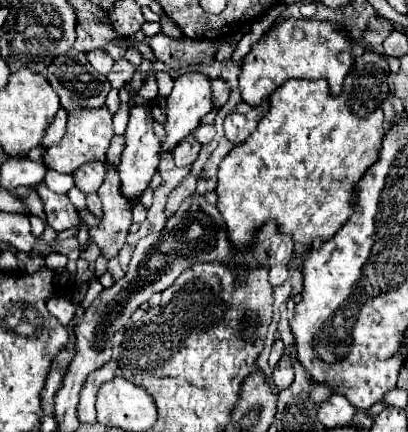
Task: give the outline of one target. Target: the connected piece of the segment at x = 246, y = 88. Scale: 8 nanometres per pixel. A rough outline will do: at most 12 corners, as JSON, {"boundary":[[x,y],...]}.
{"boundary":[[283,19],[253,43],[241,97],[259,105],[289,79],[339,93],[351,43],[337,23]]}

